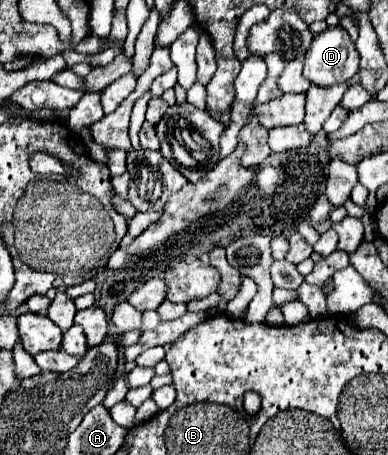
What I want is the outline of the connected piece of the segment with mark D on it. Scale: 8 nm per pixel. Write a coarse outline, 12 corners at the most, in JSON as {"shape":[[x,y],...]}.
{"shape":[[343,27],[315,35],[303,77],[317,87],[347,83],[359,53]]}

